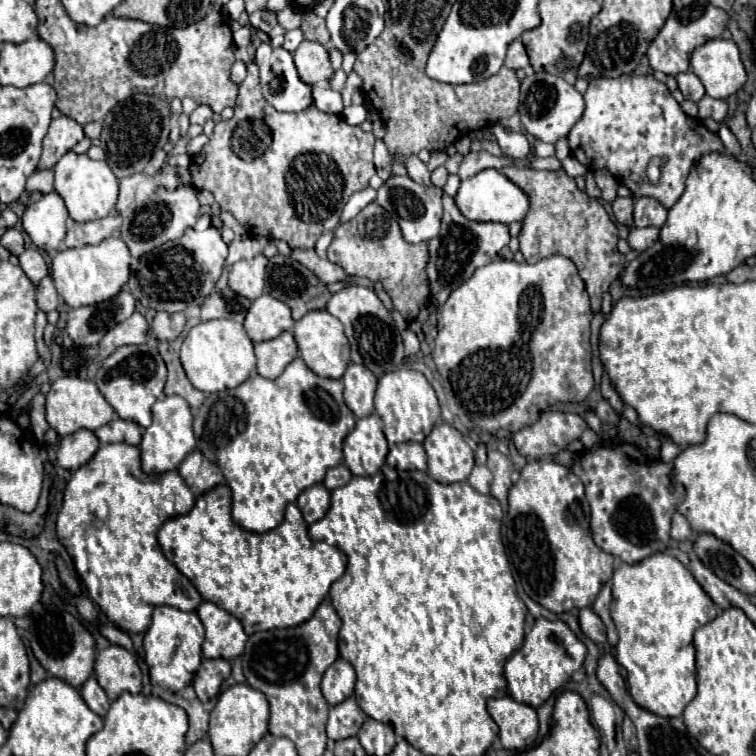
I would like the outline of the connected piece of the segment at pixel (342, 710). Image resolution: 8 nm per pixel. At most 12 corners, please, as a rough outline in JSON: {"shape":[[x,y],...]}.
{"shape":[[354,697],[330,707],[330,741],[354,737],[366,713]]}

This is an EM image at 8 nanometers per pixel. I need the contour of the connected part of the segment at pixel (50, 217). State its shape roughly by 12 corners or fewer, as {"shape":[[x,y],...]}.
{"shape":[[52,191],[24,211],[22,225],[36,247],[64,241],[68,211]]}

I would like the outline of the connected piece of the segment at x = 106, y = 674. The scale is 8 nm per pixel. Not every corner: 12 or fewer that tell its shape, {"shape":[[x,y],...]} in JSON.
{"shape":[[120,645],[96,655],[94,675],[110,701],[140,693],[142,671]]}

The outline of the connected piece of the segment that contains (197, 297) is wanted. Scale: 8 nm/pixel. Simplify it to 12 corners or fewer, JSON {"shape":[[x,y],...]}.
{"shape":[[188,229],[136,271],[148,301],[202,305],[222,275],[220,231]]}

